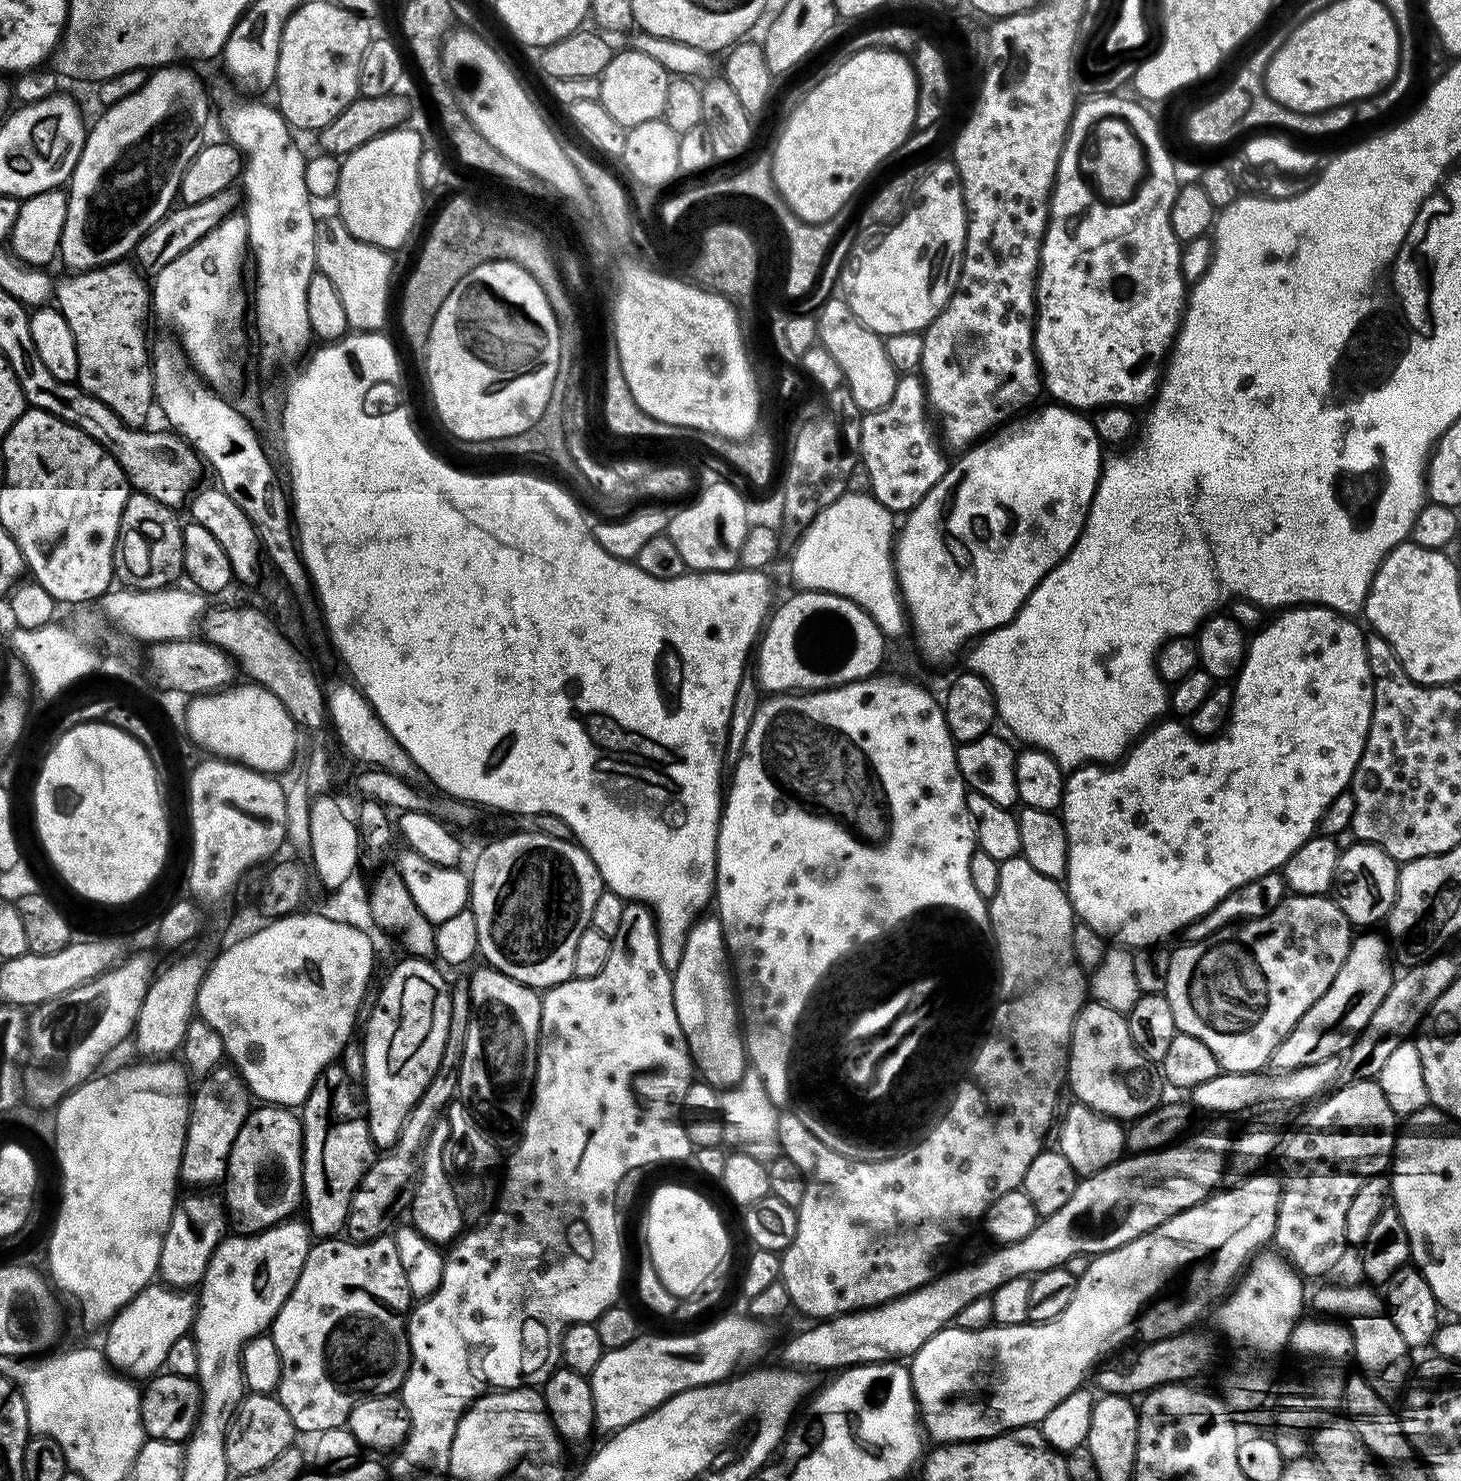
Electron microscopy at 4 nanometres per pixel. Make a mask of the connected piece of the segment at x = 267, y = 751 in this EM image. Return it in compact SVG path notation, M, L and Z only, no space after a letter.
M237 682L223 692L209 692L193 696L190 702L190 734L192 740L202 748L212 752L221 752L225 760L234 760L253 768L255 772L279 774L293 763L296 756L296 732L298 725L290 718L290 714L261 684Z

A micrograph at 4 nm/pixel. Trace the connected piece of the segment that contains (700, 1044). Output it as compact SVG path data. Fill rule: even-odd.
M708 915L697 920L688 931L682 962L674 969L672 997L695 1071L704 1075L701 1076L703 1083L717 1090L727 1090L744 1077L746 1049L734 999L734 984L730 979L730 957L724 947L724 931L719 919Z

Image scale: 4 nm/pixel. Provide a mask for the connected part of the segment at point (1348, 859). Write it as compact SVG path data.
M1358 842L1339 853L1330 895L1354 926L1376 924L1379 920L1381 923L1387 921L1396 901L1399 877L1397 861L1391 860L1378 846Z

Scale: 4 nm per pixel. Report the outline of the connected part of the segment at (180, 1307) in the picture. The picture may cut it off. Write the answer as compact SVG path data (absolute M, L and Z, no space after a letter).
M163 1282L147 1284L107 1325L102 1351L109 1365L128 1378L148 1378L159 1373L168 1363L170 1346L193 1331L197 1303L191 1291Z

